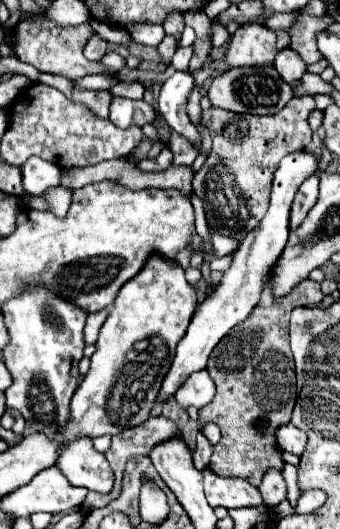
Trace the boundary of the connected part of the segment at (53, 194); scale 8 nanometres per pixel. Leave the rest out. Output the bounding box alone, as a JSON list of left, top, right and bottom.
[25,186,72,218]

